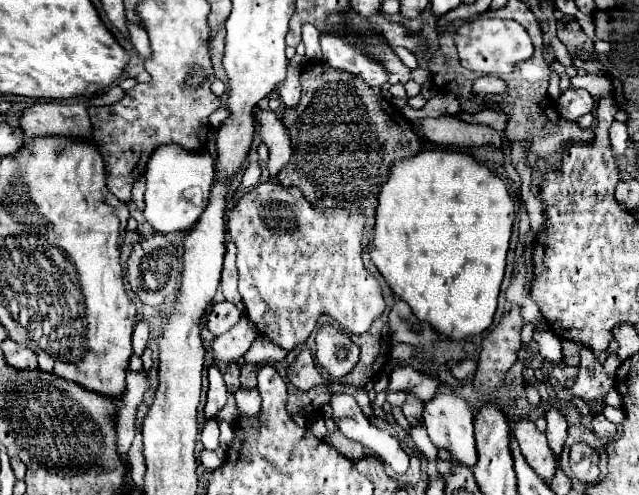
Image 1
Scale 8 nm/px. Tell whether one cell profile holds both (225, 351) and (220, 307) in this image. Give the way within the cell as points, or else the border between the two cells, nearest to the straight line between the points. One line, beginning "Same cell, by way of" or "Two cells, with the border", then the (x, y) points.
Two cells, with the border (216, 337), (233, 328), (242, 318), (242, 315)

